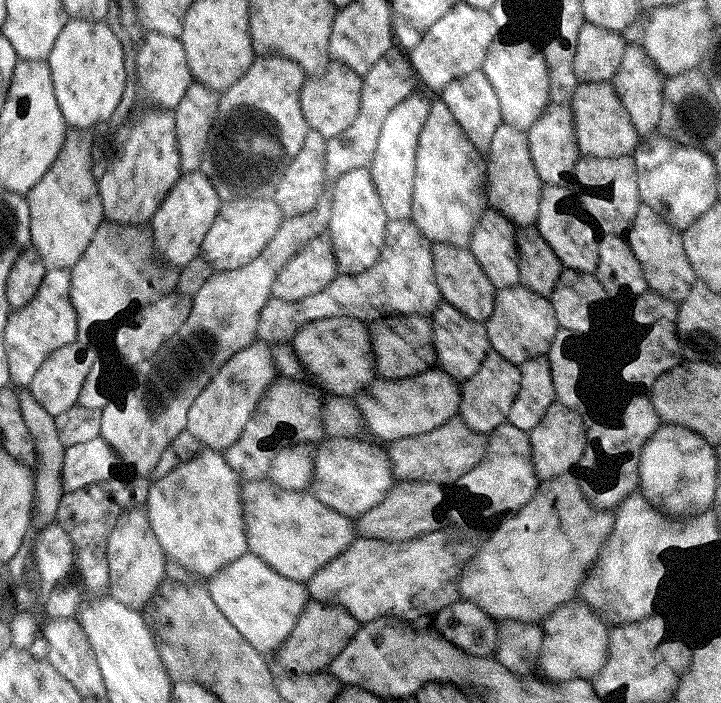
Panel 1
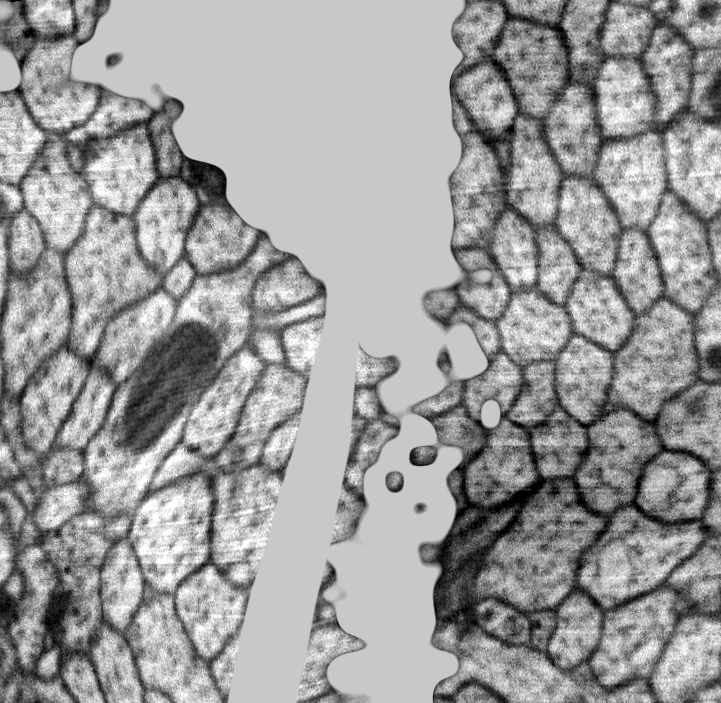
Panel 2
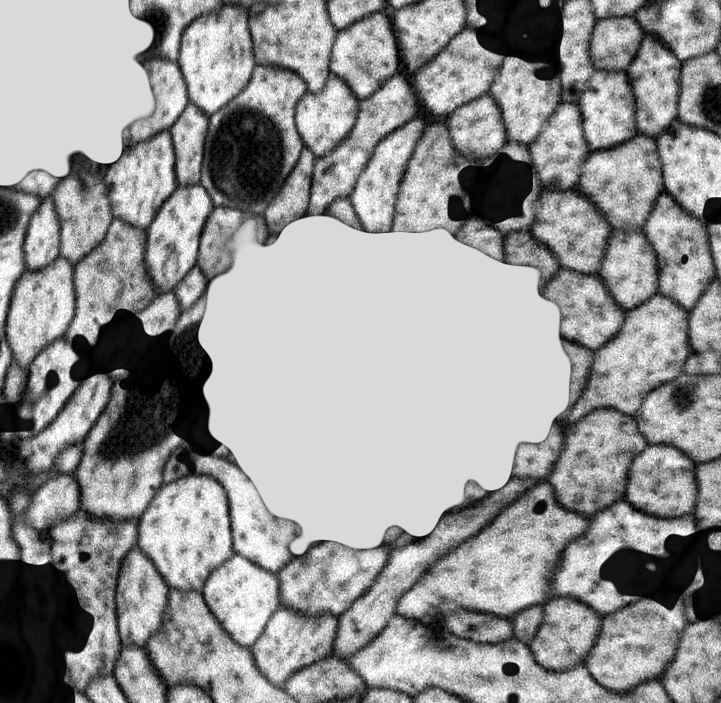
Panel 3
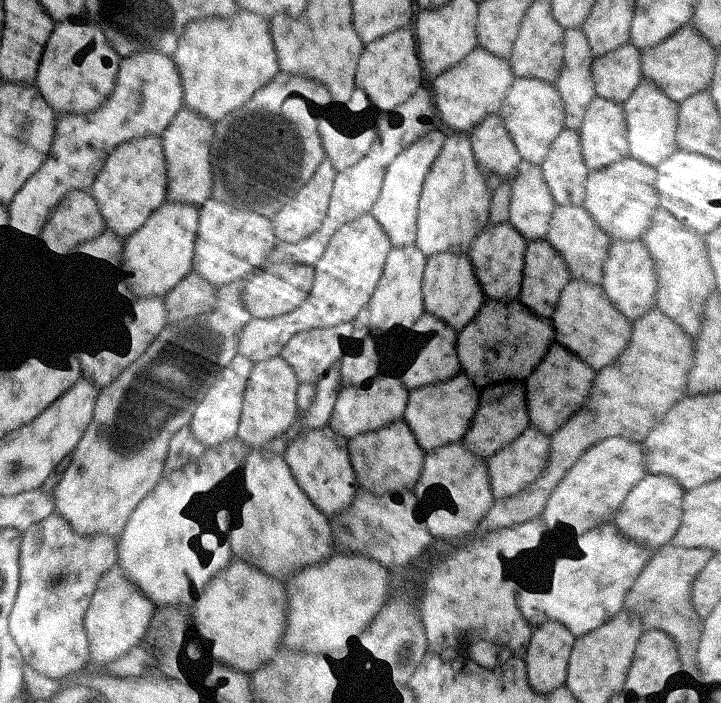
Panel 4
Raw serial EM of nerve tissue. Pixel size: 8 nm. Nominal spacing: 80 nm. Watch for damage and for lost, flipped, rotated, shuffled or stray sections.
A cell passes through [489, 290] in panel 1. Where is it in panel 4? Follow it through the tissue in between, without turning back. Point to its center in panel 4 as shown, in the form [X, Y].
[452, 292]

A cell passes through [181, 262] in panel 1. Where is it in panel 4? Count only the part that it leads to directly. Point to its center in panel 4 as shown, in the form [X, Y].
[157, 258]

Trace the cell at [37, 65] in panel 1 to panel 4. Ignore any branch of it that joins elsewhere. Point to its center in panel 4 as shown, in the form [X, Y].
[12, 149]

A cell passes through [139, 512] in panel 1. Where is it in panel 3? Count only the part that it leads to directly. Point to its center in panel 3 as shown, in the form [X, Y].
[142, 594]

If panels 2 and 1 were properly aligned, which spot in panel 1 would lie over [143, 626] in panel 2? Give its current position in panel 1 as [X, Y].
[170, 617]

